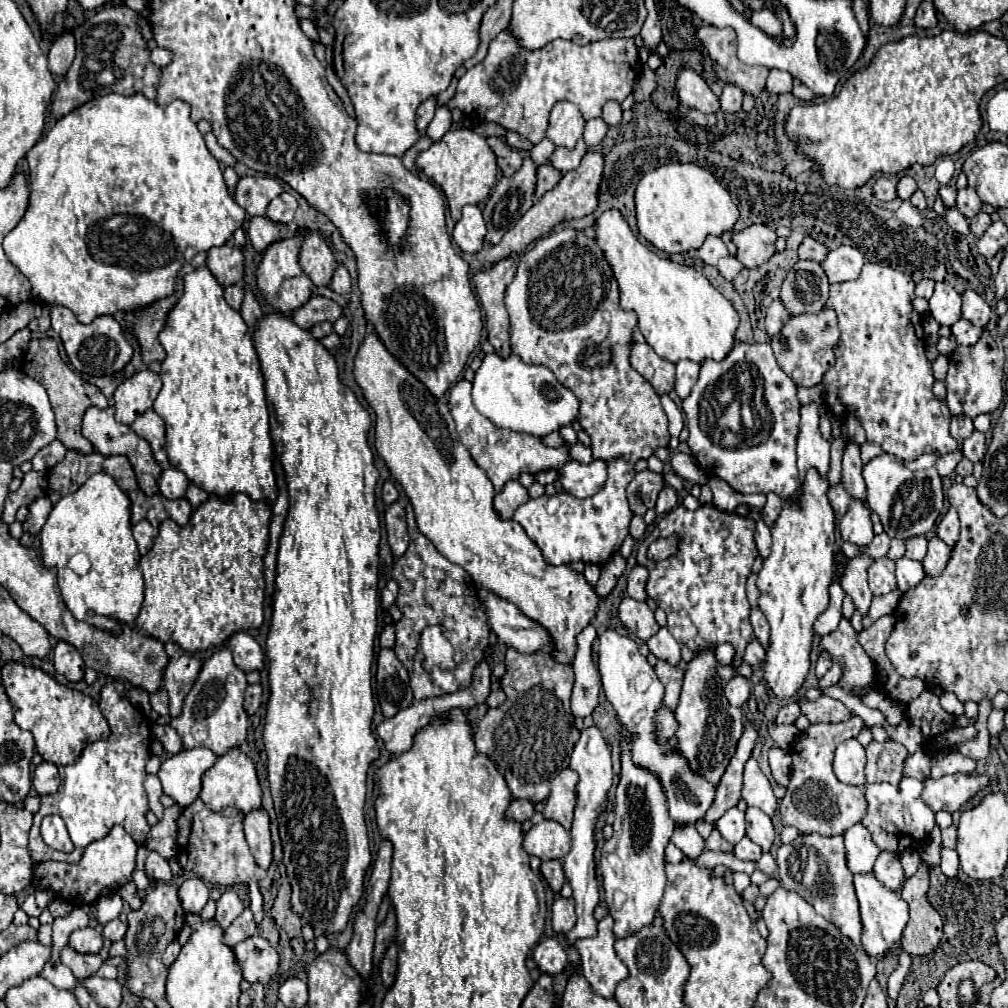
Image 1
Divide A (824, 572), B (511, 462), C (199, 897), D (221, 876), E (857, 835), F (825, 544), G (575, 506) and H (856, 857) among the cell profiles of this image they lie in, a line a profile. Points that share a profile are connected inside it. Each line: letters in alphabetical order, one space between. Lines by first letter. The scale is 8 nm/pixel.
A F
B
C
D
E H
G

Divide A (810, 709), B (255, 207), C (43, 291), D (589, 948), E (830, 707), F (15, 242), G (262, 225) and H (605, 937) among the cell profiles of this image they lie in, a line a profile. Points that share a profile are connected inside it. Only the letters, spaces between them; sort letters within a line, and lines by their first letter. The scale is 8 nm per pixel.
A E
B
C F
D H
G

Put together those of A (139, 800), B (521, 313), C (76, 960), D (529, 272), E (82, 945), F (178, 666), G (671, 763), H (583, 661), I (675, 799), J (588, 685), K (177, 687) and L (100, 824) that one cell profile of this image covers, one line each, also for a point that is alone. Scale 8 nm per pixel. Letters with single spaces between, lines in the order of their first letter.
A L
B D
C
E
F K
G I
H J

